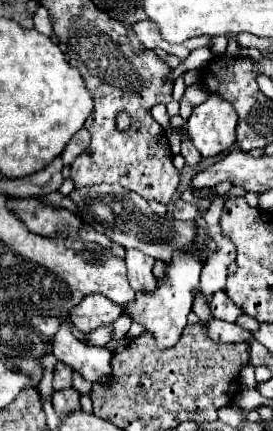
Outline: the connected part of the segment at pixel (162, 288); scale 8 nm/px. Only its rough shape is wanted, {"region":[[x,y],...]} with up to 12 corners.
{"region":[[195,225],[189,249],[173,251],[153,293],[123,307],[173,347],[201,283],[209,235]]}

